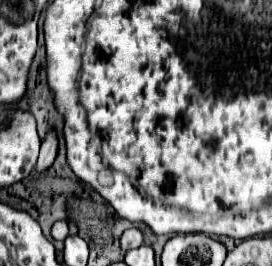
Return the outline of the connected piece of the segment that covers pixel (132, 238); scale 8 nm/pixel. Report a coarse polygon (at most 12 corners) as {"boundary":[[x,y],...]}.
{"boundary":[[129,228],[119,238],[121,250],[139,248],[143,234],[137,228]]}

